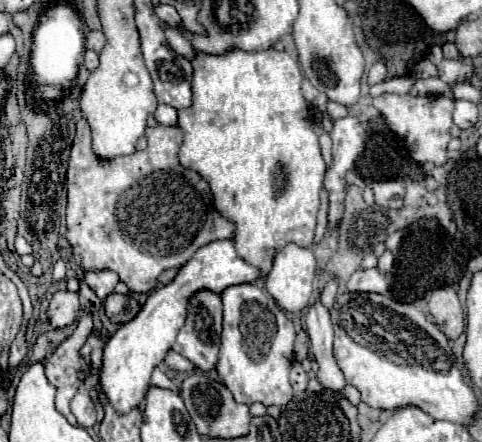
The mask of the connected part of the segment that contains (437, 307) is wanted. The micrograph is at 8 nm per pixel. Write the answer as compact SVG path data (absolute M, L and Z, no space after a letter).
M450 286L436 288L428 292L428 312L434 318L436 326L448 336L448 340L456 340L464 332L464 312L458 302L456 290Z

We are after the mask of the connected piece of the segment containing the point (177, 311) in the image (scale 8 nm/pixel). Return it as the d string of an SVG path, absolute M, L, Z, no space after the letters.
M216 240L204 248L200 248L192 260L180 268L178 276L154 290L138 316L130 320L128 324L120 326L118 332L108 338L104 346L104 356L102 356L102 368L100 368L100 386L102 392L106 394L108 402L114 406L118 414L128 414L132 408L138 408L140 402L144 400L148 386L150 386L150 376L156 364L160 364L166 356L166 352L172 348L178 330L184 326L186 320L186 306L188 300L194 292L208 288L212 292L222 292L224 288L232 284L242 284L262 278L258 268L246 264L242 258L238 258L234 242L232 240Z

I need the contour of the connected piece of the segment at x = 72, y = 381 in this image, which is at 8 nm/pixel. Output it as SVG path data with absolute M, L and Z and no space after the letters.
M84 314L76 330L46 360L46 378L50 380L52 386L58 388L56 408L68 418L70 424L76 424L76 418L70 412L70 400L82 386L84 362L80 358L80 348L86 344L90 332L92 332L92 318L90 314Z

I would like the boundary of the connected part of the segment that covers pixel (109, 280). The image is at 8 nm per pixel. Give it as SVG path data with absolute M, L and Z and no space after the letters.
M90 270L90 272L86 272L84 280L96 292L96 296L100 300L104 300L108 294L112 294L114 292L114 286L118 284L116 272L110 272L110 270L100 270L100 272Z

